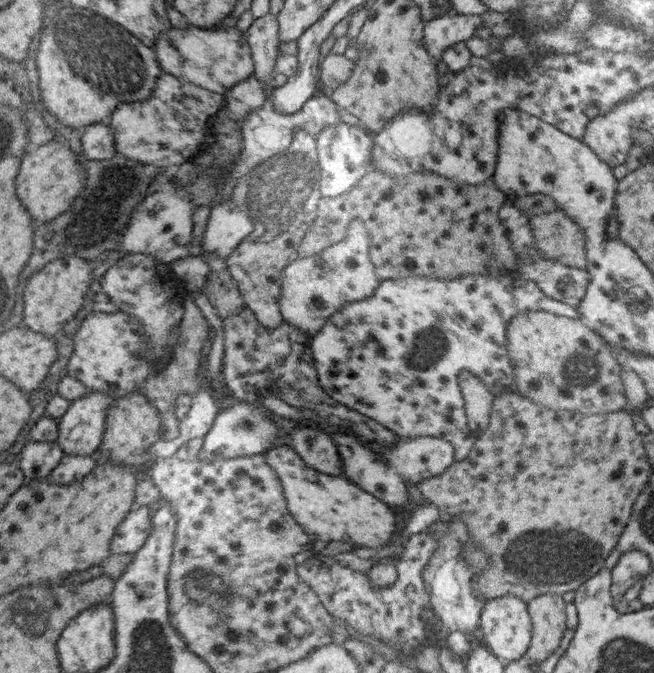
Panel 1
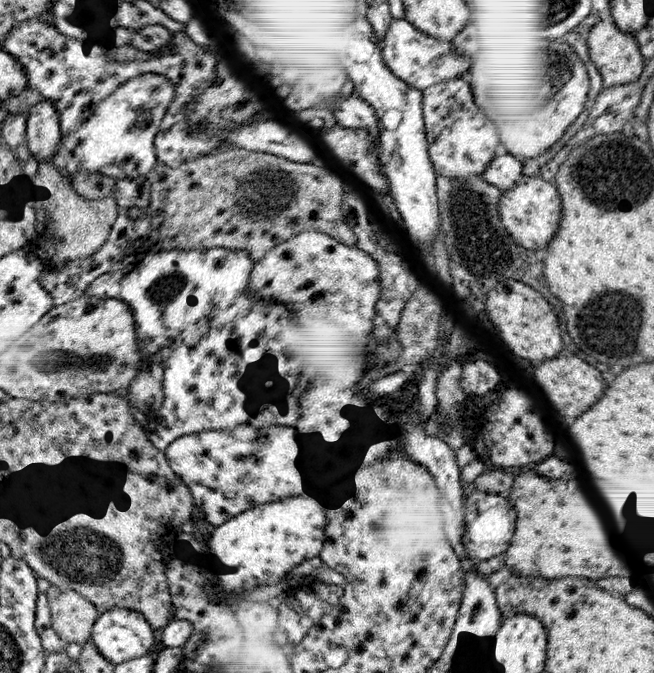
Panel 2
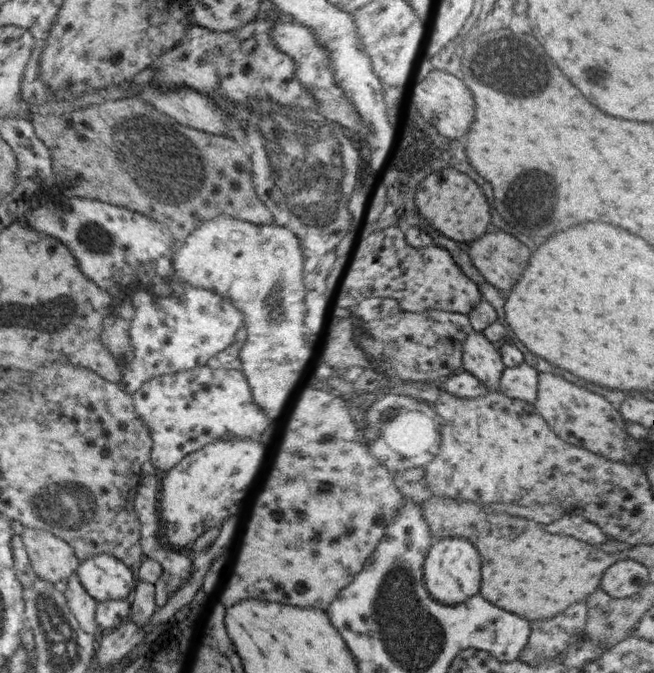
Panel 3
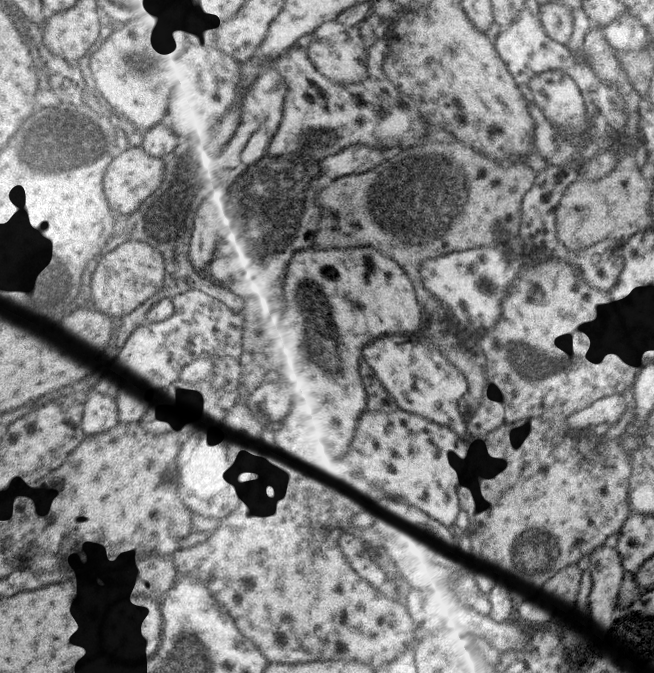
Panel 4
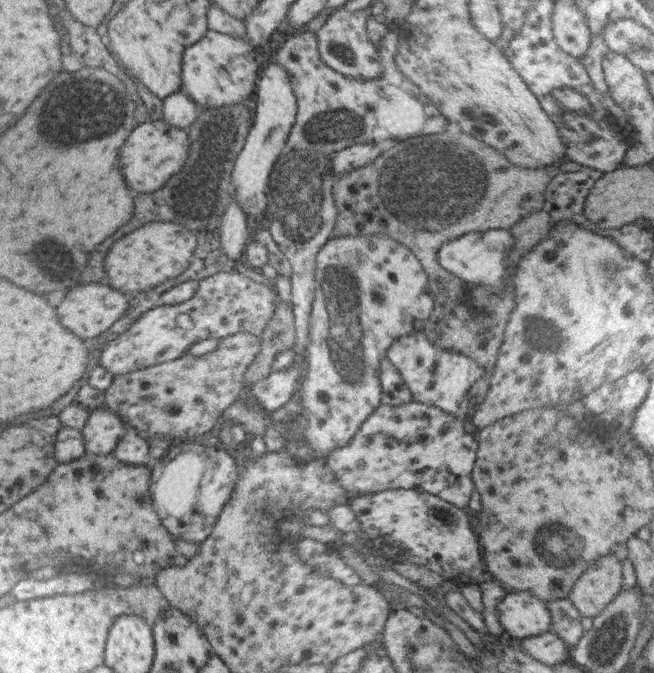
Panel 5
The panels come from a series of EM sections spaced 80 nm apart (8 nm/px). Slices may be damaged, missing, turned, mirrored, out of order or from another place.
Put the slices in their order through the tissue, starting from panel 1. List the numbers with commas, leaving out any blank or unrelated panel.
1, 2, 3, 4, 5

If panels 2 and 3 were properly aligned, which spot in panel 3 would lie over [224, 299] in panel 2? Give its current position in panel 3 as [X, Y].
[166, 268]

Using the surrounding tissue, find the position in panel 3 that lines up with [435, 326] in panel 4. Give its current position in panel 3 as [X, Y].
[160, 285]

